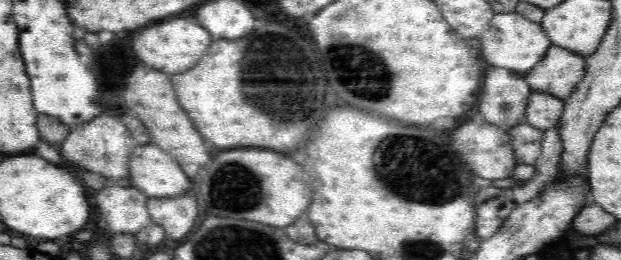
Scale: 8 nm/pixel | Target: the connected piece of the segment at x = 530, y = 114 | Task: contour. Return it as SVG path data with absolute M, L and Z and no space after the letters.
M532 91L528 99L526 122L537 129L548 130L559 124L565 102L551 94Z

